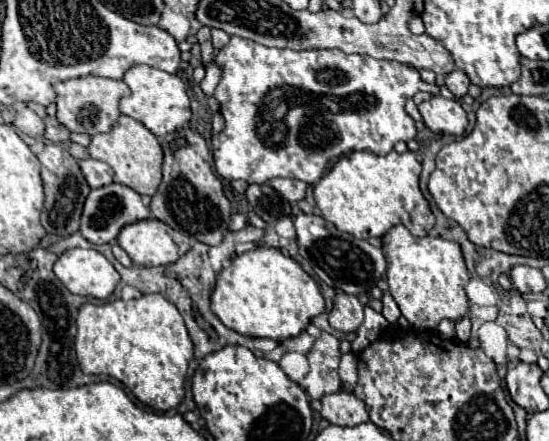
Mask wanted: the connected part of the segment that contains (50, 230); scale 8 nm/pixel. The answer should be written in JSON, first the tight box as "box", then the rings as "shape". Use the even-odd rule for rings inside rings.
{"box":[39,144,91,236],"shape":[[[47,144],[45,150],[39,154],[39,162],[45,186],[45,206],[41,212],[41,224],[47,230],[47,234],[57,234],[57,236],[75,234],[79,230],[83,202],[91,188],[85,176],[81,174],[77,160],[69,154],[69,150],[63,144]]]}

